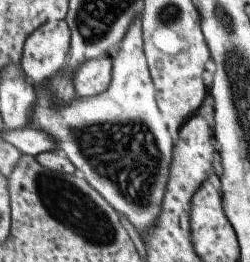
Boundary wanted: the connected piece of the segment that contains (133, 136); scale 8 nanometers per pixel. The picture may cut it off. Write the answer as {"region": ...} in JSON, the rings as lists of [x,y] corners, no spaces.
{"region":[[[134,18],[125,31],[114,61],[114,79],[110,87],[100,95],[77,98],[64,106],[55,99],[53,83],[60,77],[68,63],[71,50],[71,25],[66,20],[48,22],[27,39],[20,65],[23,71],[33,75],[38,93],[37,104],[32,111],[33,126],[42,128],[53,135],[59,148],[63,149],[72,163],[82,171],[84,177],[122,213],[133,225],[142,239],[146,232],[155,229],[160,212],[163,212],[163,199],[166,196],[167,183],[171,175],[171,163],[174,159],[176,145],[175,131],[164,117],[160,101],[147,62],[143,40],[143,18]]]}

